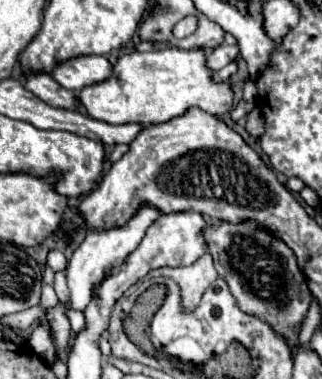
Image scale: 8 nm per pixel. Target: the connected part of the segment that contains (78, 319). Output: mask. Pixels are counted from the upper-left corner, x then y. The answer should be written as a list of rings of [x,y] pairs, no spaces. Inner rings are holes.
[[[68,311],[68,319],[70,319],[72,331],[74,331],[76,335],[86,329],[86,319],[84,319],[84,315],[82,315],[80,311]]]

